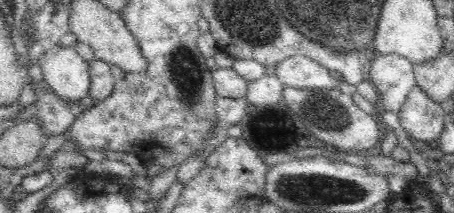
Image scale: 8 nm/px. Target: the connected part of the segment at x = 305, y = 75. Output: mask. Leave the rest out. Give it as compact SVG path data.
M295 55L277 63L274 74L285 87L297 89L331 89L336 77L315 60Z

